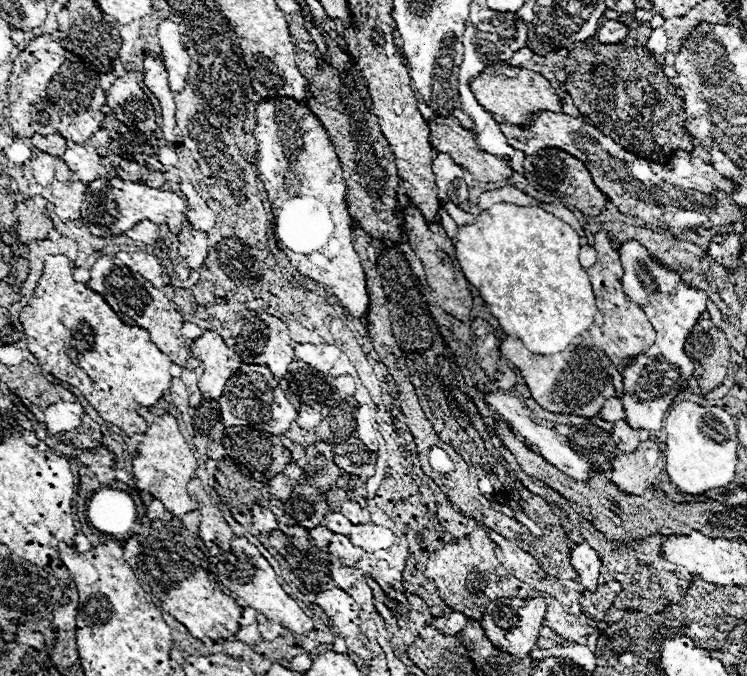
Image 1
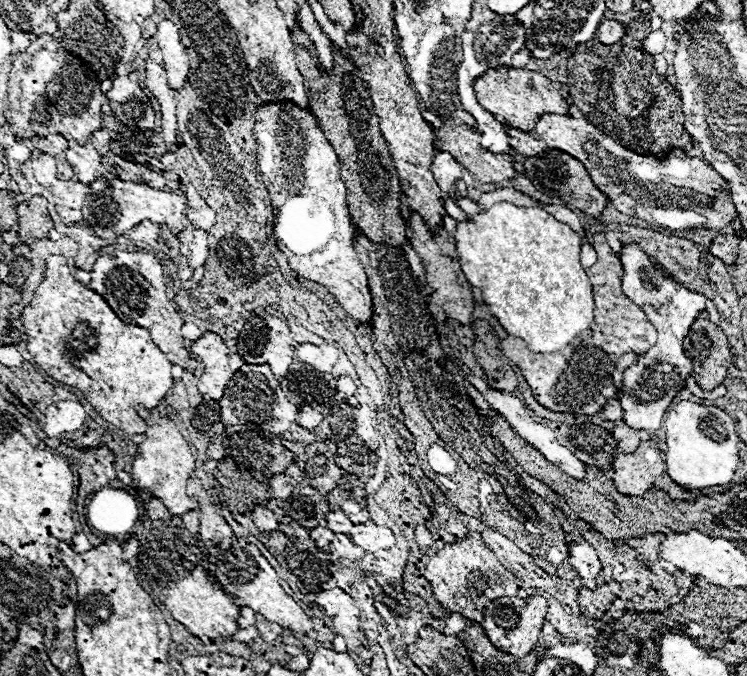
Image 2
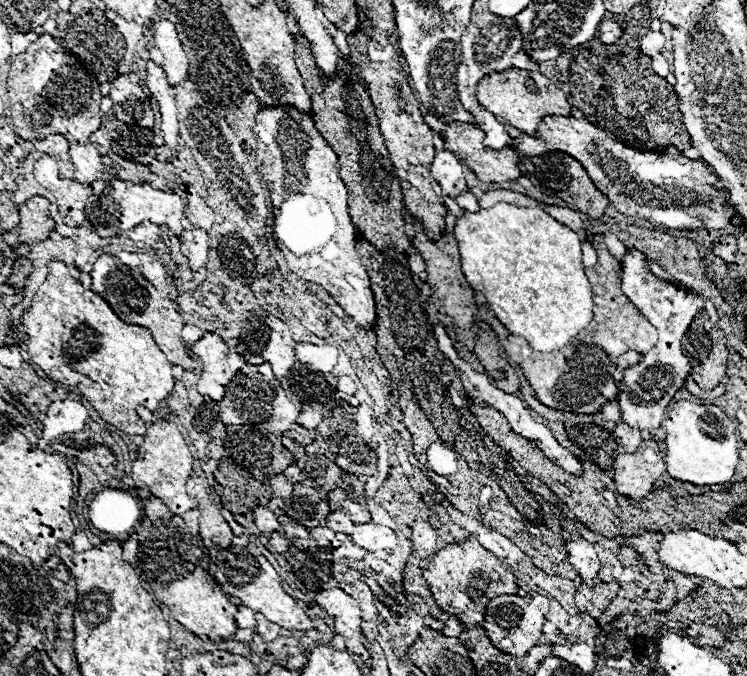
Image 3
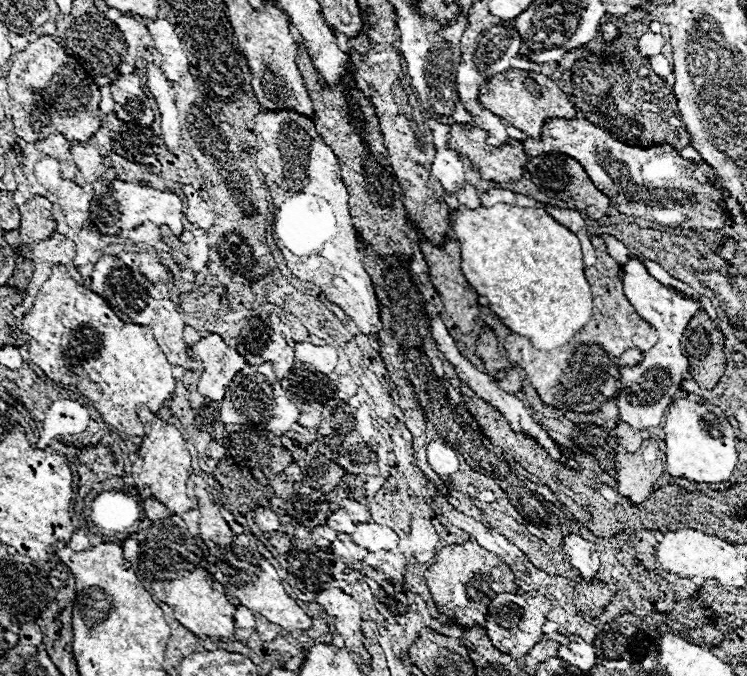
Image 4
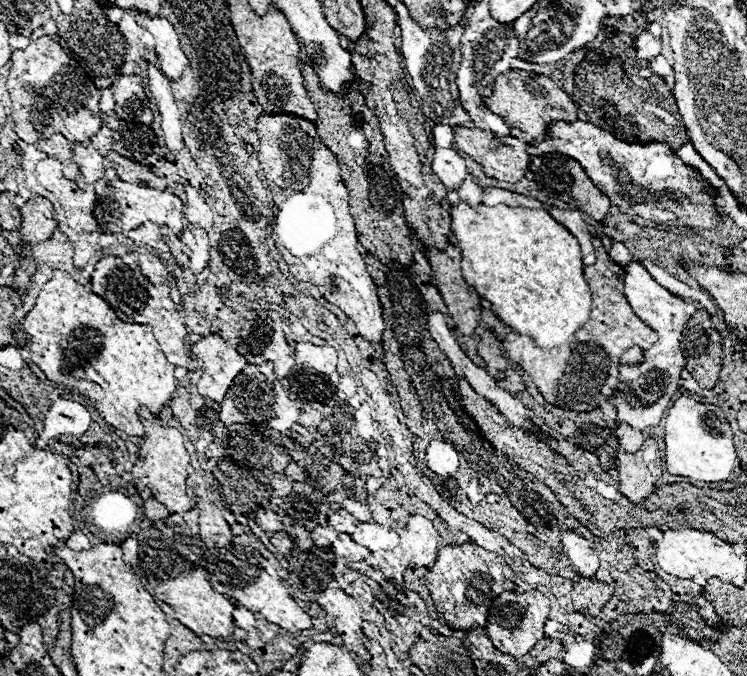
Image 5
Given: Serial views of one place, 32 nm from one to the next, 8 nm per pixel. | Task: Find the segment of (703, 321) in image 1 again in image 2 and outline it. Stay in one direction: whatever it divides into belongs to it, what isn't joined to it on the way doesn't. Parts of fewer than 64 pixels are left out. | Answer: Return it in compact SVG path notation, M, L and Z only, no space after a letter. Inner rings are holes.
M700 314L684 338L684 352L692 358L692 378L702 390L714 390L726 378L730 364L730 350L726 334L708 320L708 314Z

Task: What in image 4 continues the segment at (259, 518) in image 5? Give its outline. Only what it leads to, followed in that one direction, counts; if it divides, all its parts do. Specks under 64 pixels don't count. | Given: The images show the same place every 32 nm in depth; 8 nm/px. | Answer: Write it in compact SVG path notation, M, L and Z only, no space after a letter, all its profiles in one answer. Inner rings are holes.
M258 508L254 520L256 520L256 524L260 526L262 532L276 532L276 530L280 530L278 516L272 510L268 510L268 508Z

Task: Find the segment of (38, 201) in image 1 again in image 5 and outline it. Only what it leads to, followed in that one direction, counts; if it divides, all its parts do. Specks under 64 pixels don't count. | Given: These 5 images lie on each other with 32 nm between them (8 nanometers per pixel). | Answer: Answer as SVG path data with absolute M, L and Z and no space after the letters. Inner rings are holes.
M36 196L34 200L28 200L22 208L22 240L26 242L42 242L48 240L52 236L52 204L42 198Z

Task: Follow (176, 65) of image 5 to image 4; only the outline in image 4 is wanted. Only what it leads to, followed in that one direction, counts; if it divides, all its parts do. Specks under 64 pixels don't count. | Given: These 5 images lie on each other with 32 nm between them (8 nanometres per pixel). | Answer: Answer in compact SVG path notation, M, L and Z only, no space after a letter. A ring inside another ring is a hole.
M148 20L144 26L150 30L156 42L156 50L162 54L162 70L170 82L178 82L188 71L188 58L182 50L180 38L168 20Z

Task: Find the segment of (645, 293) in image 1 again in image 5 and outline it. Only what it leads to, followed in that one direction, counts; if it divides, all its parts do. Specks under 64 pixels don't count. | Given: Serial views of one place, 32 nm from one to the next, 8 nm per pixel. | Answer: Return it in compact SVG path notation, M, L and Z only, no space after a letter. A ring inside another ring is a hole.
M632 262L624 268L624 294L626 294L634 314L640 316L644 322L648 322L648 326L652 326L652 330L656 330L660 338L650 350L644 352L642 362L634 364L630 368L620 366L620 388L616 394L612 394L610 402L616 406L616 424L628 422L630 426L634 426L638 430L644 430L644 428L660 424L662 414L670 404L670 398L678 390L680 372L686 366L686 360L680 352L680 336L696 308L686 306L682 298L678 298L672 292L668 292L666 288L662 288L646 272L646 268L638 262Z

